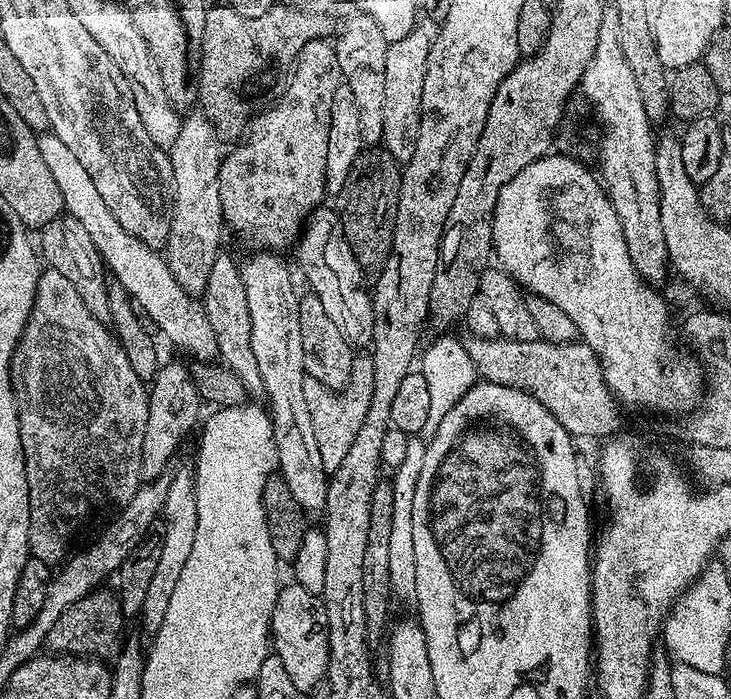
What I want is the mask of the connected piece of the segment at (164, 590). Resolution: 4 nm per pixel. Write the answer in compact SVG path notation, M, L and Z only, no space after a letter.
M191 467L180 468L171 473L166 490L166 502L162 513L164 532L160 536L162 555L158 557L158 567L146 589L146 602L142 602L142 610L138 617L144 623L148 634L154 634L162 626L162 618L166 618L166 609L170 607L170 598L174 595L174 586L186 561L190 558L190 550L194 546L194 534L198 530L198 502L196 501L196 473Z

